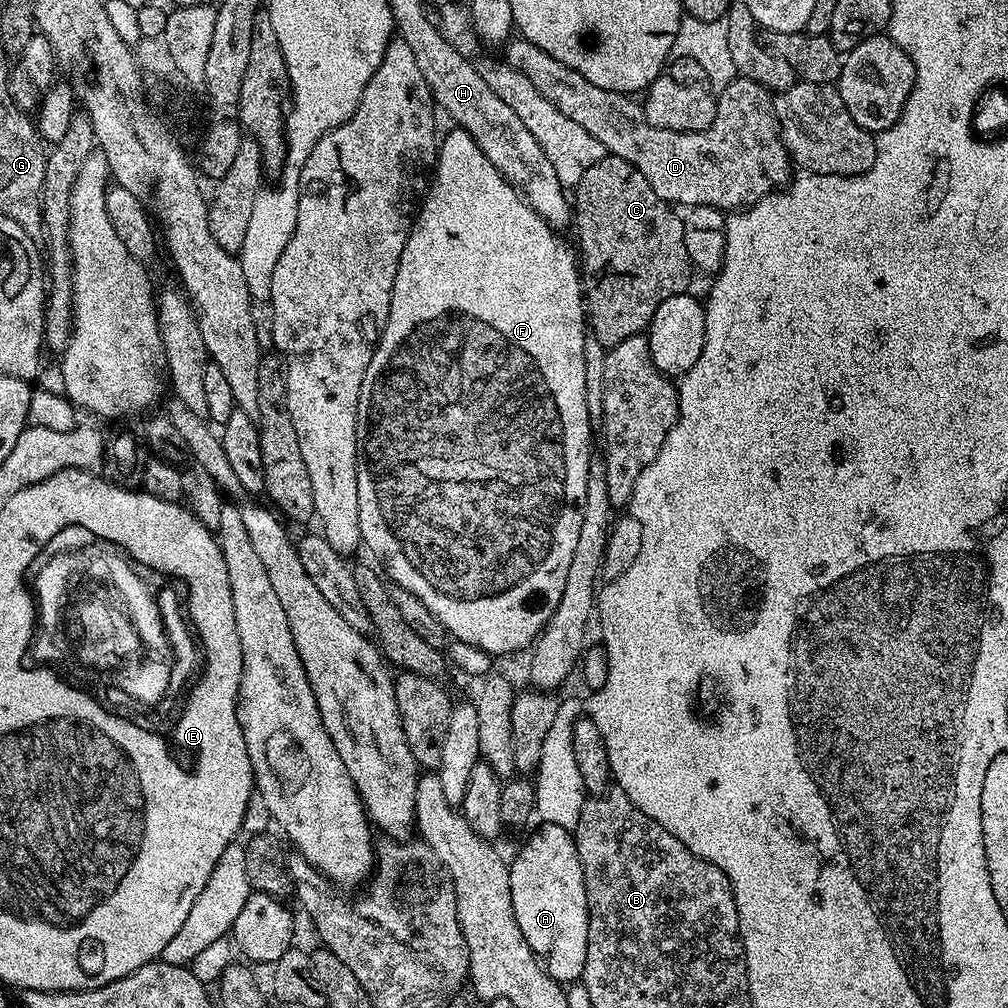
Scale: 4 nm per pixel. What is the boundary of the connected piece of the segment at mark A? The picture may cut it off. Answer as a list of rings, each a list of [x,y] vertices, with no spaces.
[[[541,823],[520,848],[520,856],[510,860],[510,894],[514,918],[522,938],[542,961],[548,977],[561,986],[579,981],[586,966],[588,907],[582,862],[578,858],[575,835],[569,829]]]

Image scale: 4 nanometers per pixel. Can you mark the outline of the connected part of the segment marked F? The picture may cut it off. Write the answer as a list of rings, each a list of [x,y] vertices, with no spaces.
[[[453,127],[448,137],[441,139],[438,144],[434,175],[426,189],[426,195],[419,205],[414,216],[412,232],[408,236],[406,246],[402,250],[402,258],[398,262],[398,274],[394,278],[394,290],[390,298],[390,314],[388,321],[380,334],[380,341],[376,343],[374,358],[370,358],[370,366],[366,366],[366,374],[362,378],[362,394],[358,398],[358,418],[356,419],[356,442],[358,445],[358,459],[356,461],[356,473],[358,474],[358,522],[360,523],[360,539],[368,548],[384,563],[383,571],[388,571],[387,579],[393,584],[410,590],[410,594],[418,594],[422,598],[426,610],[442,622],[445,633],[449,637],[470,642],[470,646],[476,646],[486,650],[493,658],[504,656],[507,652],[520,652],[529,647],[536,637],[544,631],[548,620],[558,610],[558,602],[562,602],[562,590],[564,589],[564,564],[574,559],[574,550],[578,547],[578,533],[582,530],[582,510],[586,502],[586,482],[588,481],[588,463],[594,458],[592,452],[592,435],[594,429],[587,418],[585,363],[583,361],[583,342],[586,337],[586,300],[582,295],[582,272],[578,267],[578,256],[572,248],[563,240],[557,229],[550,227],[536,211],[531,208],[515,192],[498,170],[490,166],[490,158],[478,150],[474,138],[465,128]]]

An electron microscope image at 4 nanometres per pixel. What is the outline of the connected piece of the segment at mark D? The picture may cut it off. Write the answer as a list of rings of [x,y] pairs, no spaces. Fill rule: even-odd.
[[[524,37],[511,39],[504,50],[505,63],[526,75],[538,92],[556,109],[561,110],[562,114],[566,114],[570,122],[578,122],[578,125],[592,134],[602,144],[605,153],[630,162],[630,166],[634,166],[642,174],[642,178],[650,182],[654,194],[658,194],[658,198],[673,206],[708,204],[711,208],[721,210],[743,210],[757,200],[765,199],[773,190],[783,189],[789,183],[788,171],[793,171],[794,165],[788,158],[788,151],[776,125],[776,115],[772,109],[773,93],[758,86],[758,82],[750,78],[737,75],[725,88],[719,89],[716,96],[716,117],[704,132],[672,132],[669,128],[659,128],[650,123],[643,107],[637,101],[635,104],[631,95],[602,90],[602,86],[586,82],[586,78],[582,78],[578,70],[563,66],[562,62]]]

